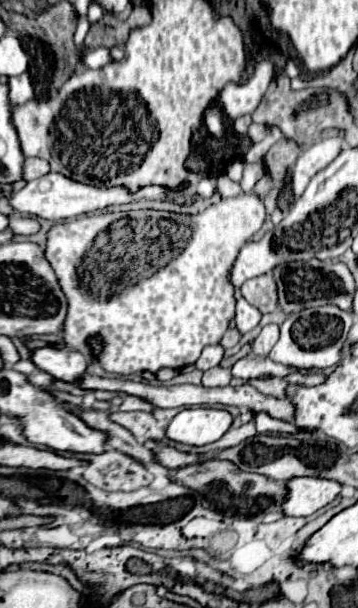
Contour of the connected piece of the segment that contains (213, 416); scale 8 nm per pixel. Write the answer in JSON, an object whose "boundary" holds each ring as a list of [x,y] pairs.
{"boundary":[[[182,409],[166,427],[166,435],[170,441],[202,447],[218,441],[232,427],[232,421],[234,417],[224,409]]]}

